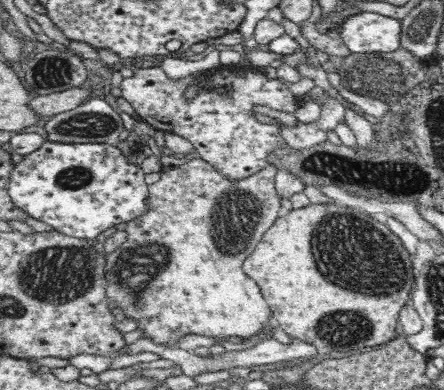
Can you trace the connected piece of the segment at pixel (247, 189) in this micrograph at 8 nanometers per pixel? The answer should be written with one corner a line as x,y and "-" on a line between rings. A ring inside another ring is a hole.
194,158
182,166
168,167
166,171
160,171
160,178
153,184
148,185
150,193
149,201
151,207
148,209
148,214
141,219
132,220
126,224
127,240
124,244
112,251
110,254
105,255
106,259
106,280
108,286
106,287
106,296
109,298
113,308
119,312
120,316
128,318
138,318
139,327
145,332
145,336
160,345
166,347
174,347
176,342
184,336
184,334
200,334
202,336
210,336
212,338
221,340
223,336
240,336
240,338
250,338
254,334
258,334
262,328
270,330
274,321
270,320
270,316
273,316
266,299
263,294
260,294
261,288
252,282
246,274
244,274
243,264
244,258
236,258
234,254
234,244
240,252
244,252
246,248
247,254
252,254
252,251
256,248
260,238
268,231
268,228
275,224
275,221
279,218
278,212
282,204
280,203
280,197
275,189
275,176
277,168
267,162
266,167
260,168
256,174
252,176
246,176
246,178
240,178
240,180
232,180
222,174
216,167
212,167
208,161
204,161
202,158

